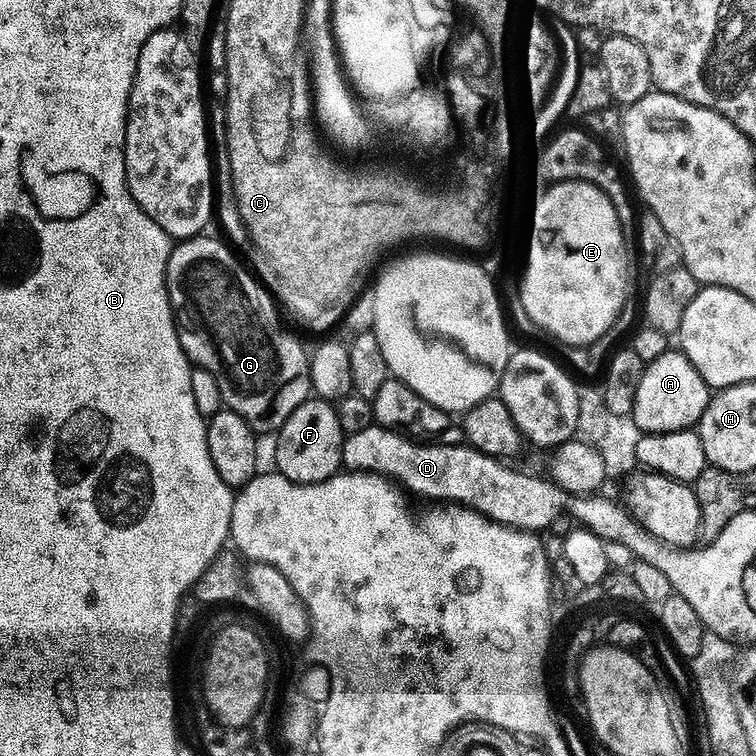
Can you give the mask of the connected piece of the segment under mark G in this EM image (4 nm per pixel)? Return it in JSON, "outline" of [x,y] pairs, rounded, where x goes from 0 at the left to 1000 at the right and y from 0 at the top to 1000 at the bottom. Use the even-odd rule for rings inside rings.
{"outline":[[[275,311],[237,319],[229,327],[220,352],[220,378],[228,413],[233,417],[235,452],[241,452],[241,463],[258,485],[272,488],[287,501],[298,541],[317,548],[339,574],[364,574],[378,553],[384,553],[384,548],[389,548],[389,542],[414,522],[409,467],[405,460],[402,466],[389,440],[376,435],[370,425],[373,413],[360,388],[317,344],[319,351],[312,345],[313,335],[295,316],[284,317]]]}

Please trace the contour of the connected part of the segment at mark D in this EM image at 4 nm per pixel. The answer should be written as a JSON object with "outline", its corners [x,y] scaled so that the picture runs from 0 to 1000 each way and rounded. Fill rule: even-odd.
{"outline":[[[493,560],[484,569],[462,571],[456,575],[452,590],[452,615],[468,624],[493,624],[522,638],[530,647],[546,651],[550,656],[562,656],[569,664],[597,664],[603,669],[624,672],[646,683],[653,690],[667,693],[672,698],[687,698],[689,704],[713,705],[714,698],[725,698],[746,675],[753,671],[753,652],[746,651],[728,632],[720,635],[714,630],[702,630],[698,624],[687,624],[676,619],[676,612],[655,603],[638,601],[631,593],[611,587],[569,587],[552,585],[538,577],[517,571],[515,566],[504,566]]]}

